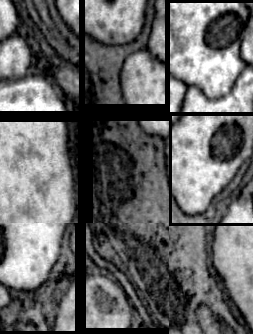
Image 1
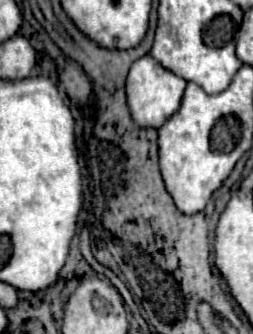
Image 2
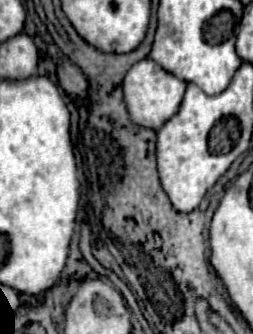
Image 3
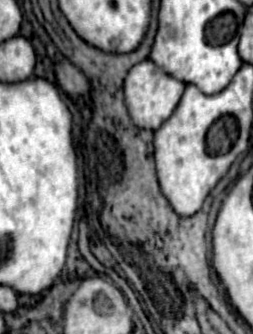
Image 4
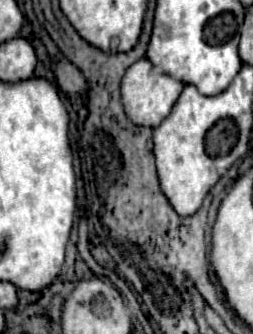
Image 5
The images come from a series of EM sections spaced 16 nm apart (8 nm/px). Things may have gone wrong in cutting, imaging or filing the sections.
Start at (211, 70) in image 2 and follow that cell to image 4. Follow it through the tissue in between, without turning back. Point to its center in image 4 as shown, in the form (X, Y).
(200, 25)

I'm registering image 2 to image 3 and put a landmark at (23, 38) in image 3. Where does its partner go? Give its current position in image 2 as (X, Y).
(19, 40)

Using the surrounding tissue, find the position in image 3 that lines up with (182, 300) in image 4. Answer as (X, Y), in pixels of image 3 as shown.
(181, 300)

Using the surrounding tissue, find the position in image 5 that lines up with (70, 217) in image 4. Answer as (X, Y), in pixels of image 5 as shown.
(70, 218)

